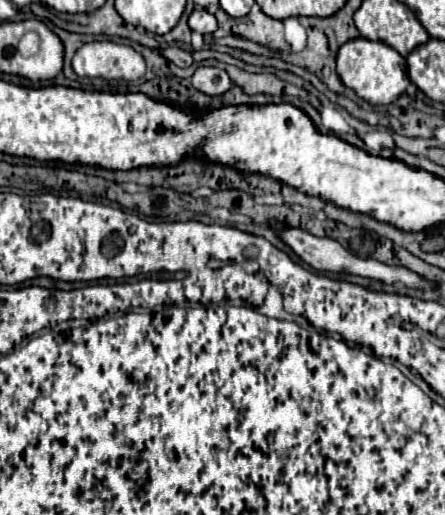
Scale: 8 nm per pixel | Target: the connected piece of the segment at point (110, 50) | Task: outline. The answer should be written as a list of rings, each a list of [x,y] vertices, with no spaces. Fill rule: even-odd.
[[[89,41],[73,57],[73,71],[79,77],[103,77],[135,81],[145,73],[145,59],[129,45],[113,41]]]

